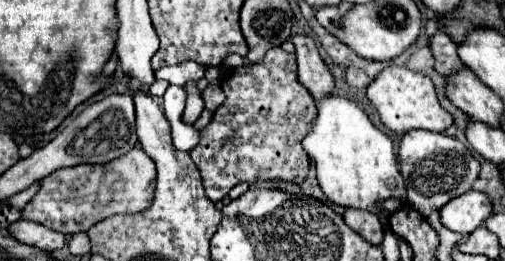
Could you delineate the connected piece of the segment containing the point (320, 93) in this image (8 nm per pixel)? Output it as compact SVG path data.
M294 35L290 39L296 45L300 83L312 93L312 97L316 101L320 101L320 99L324 99L328 95L334 95L336 93L334 77L330 75L326 63L322 61L314 39L304 37L304 35Z

